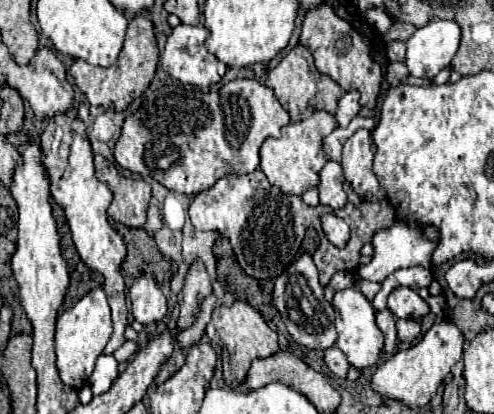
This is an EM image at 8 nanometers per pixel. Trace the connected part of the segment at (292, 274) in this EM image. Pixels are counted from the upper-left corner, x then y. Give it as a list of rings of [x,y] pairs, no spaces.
[[[302,254],[282,276],[274,282],[274,306],[280,312],[290,338],[308,350],[326,350],[334,346],[338,334],[334,328],[334,308],[324,300],[324,290],[318,282],[318,270],[310,254]]]

